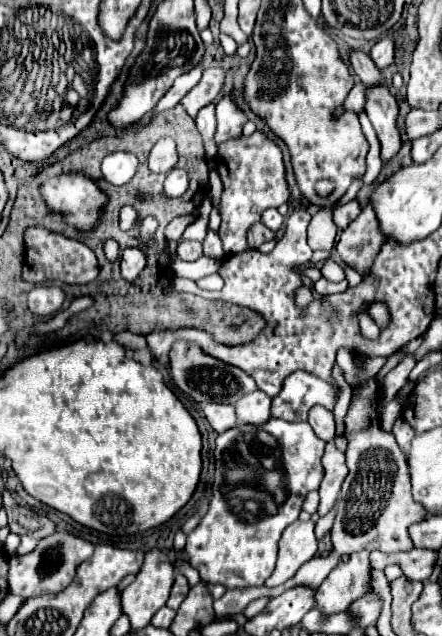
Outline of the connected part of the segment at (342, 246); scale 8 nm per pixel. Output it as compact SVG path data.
M367 205L361 215L341 231L335 249L345 265L353 267L359 275L365 277L373 265L373 259L381 251L381 245L383 235L379 235L375 211L371 211L371 205Z

